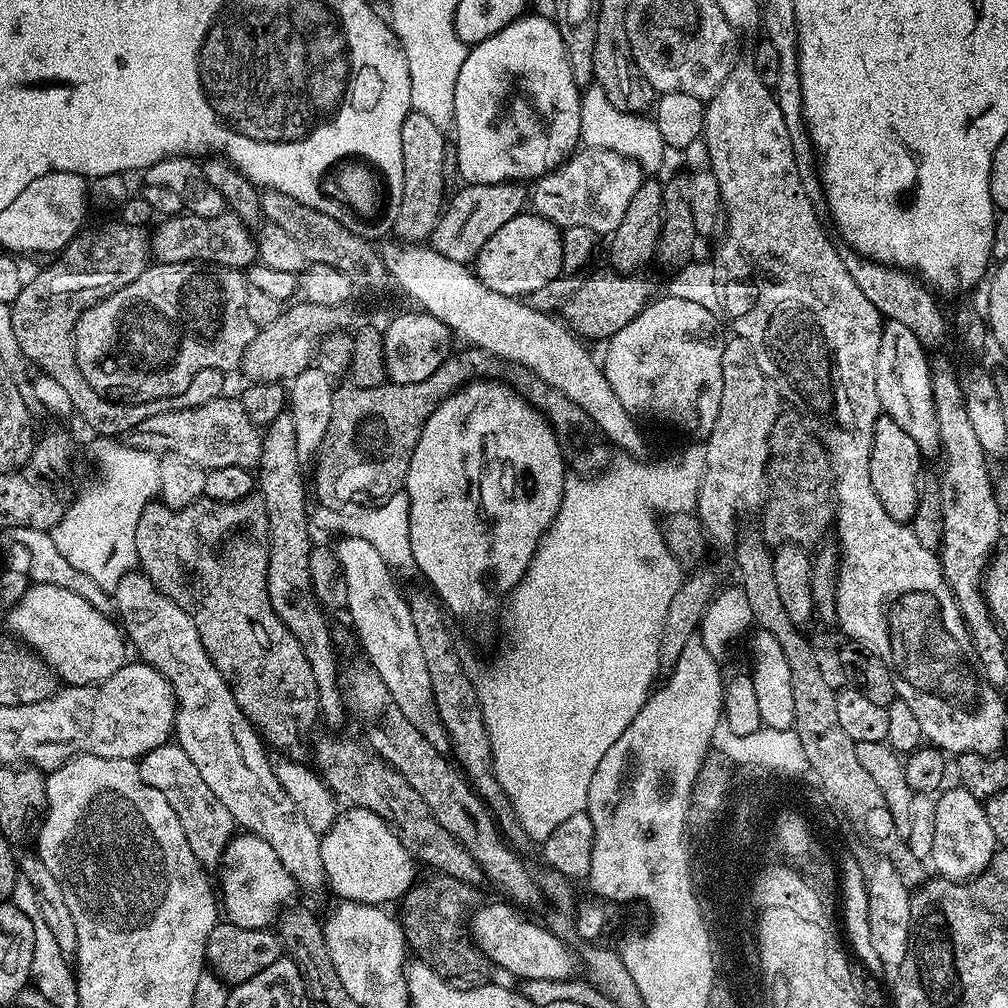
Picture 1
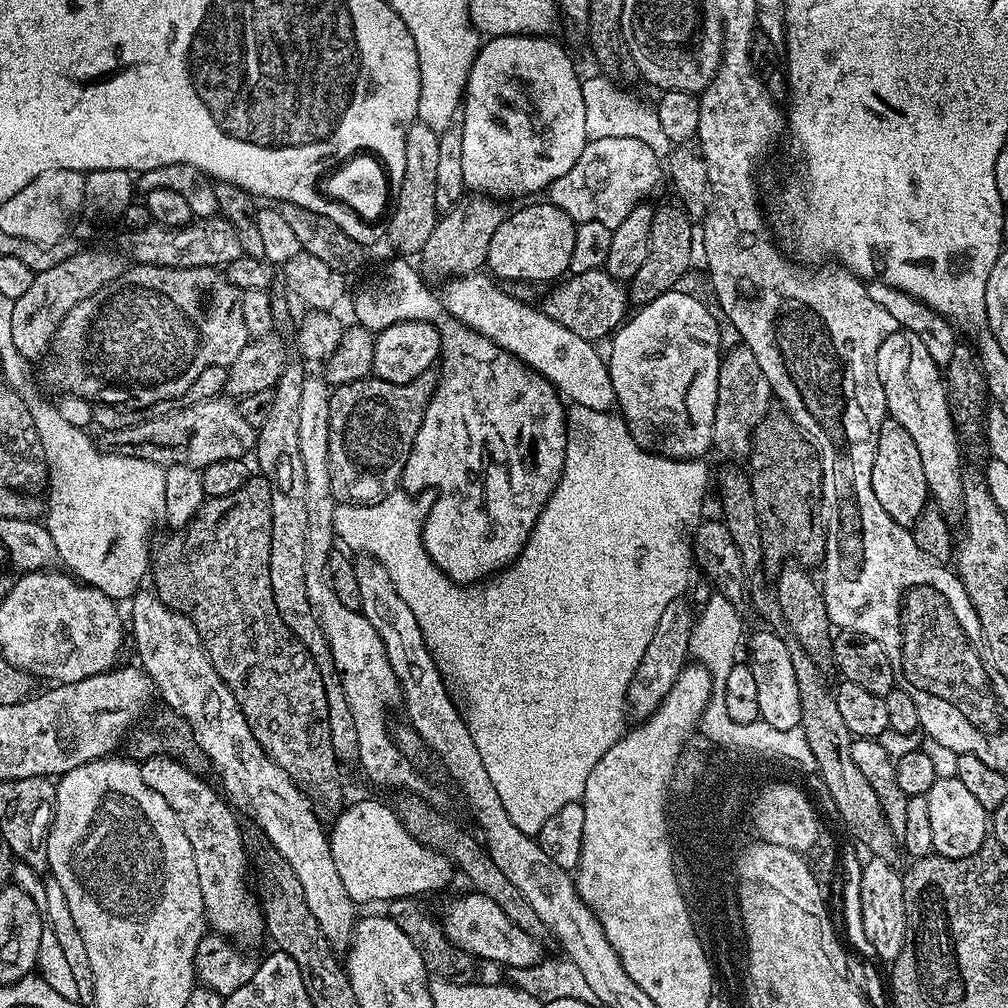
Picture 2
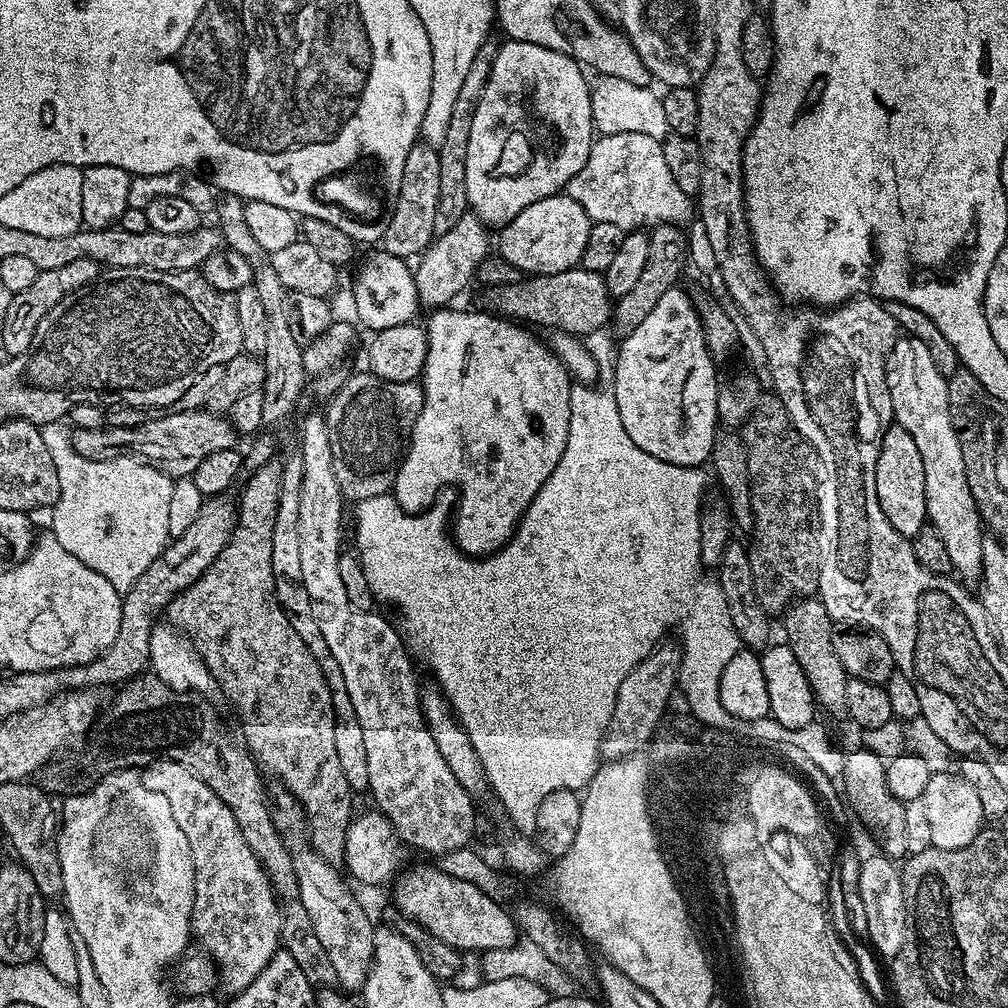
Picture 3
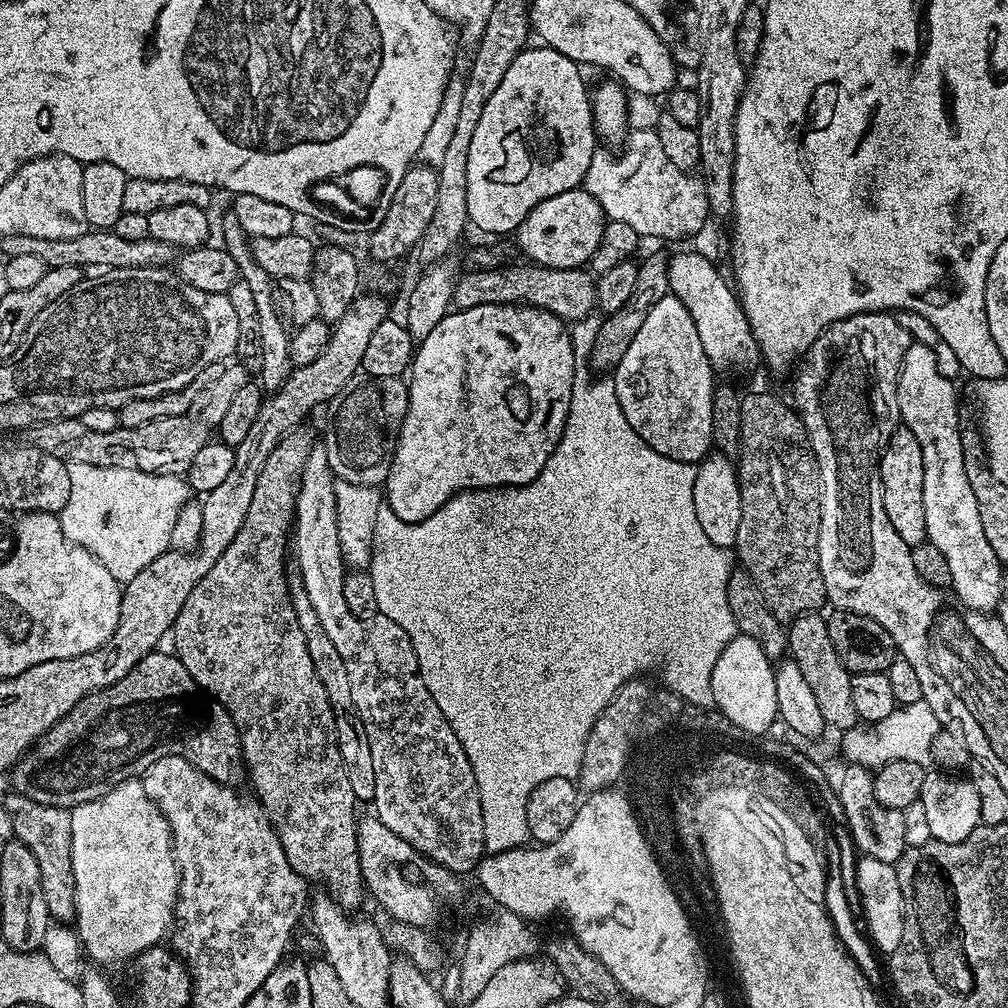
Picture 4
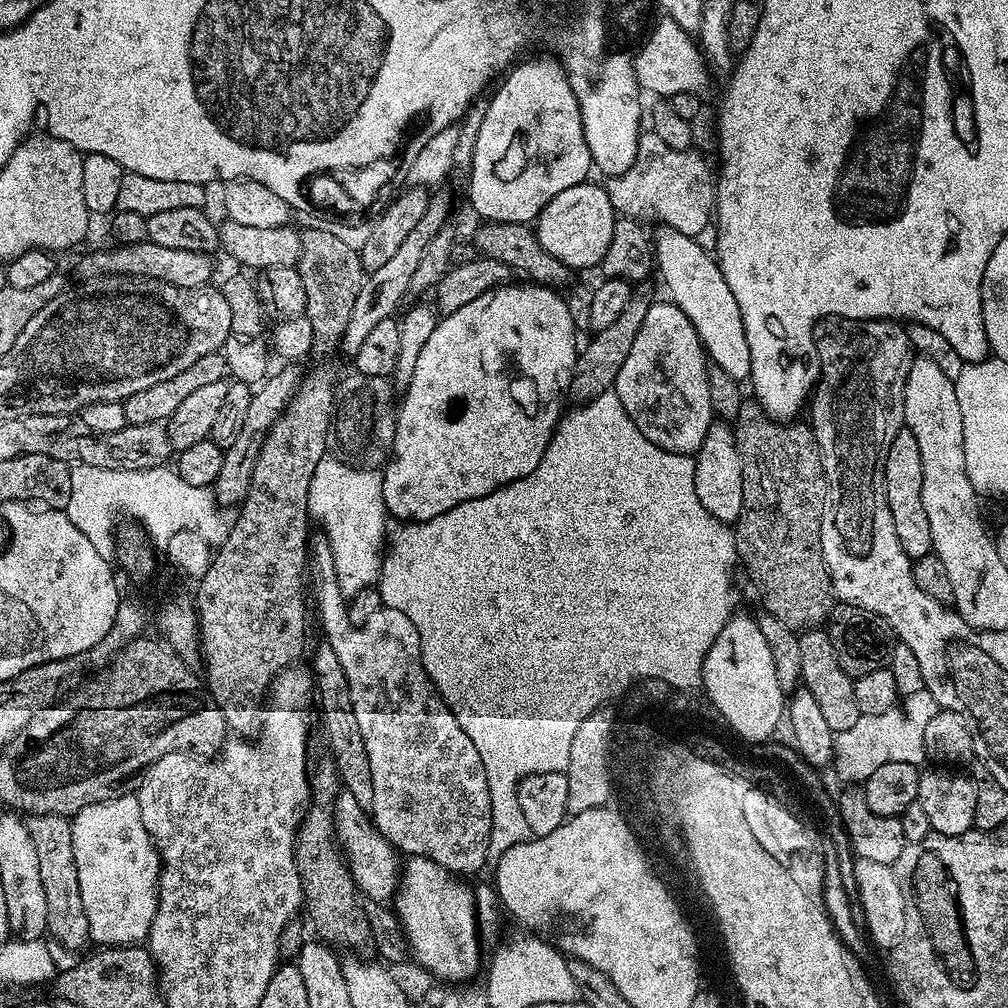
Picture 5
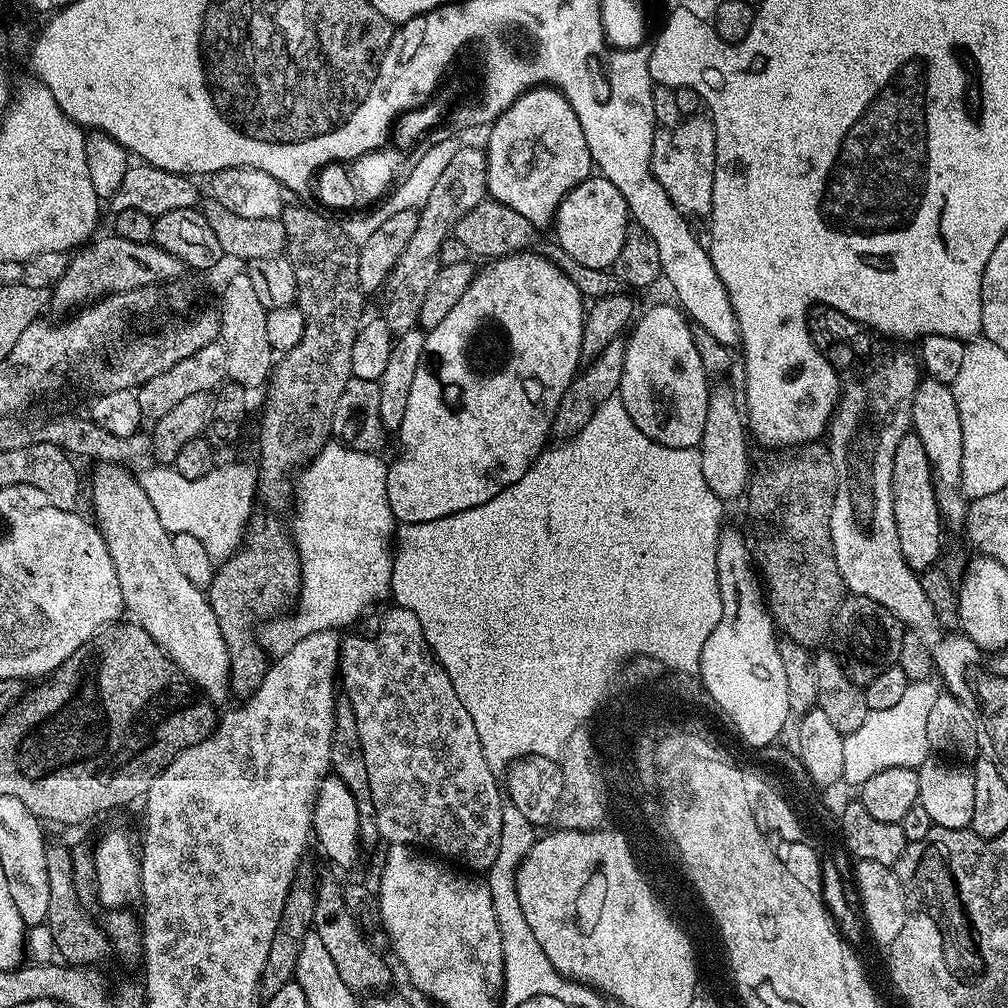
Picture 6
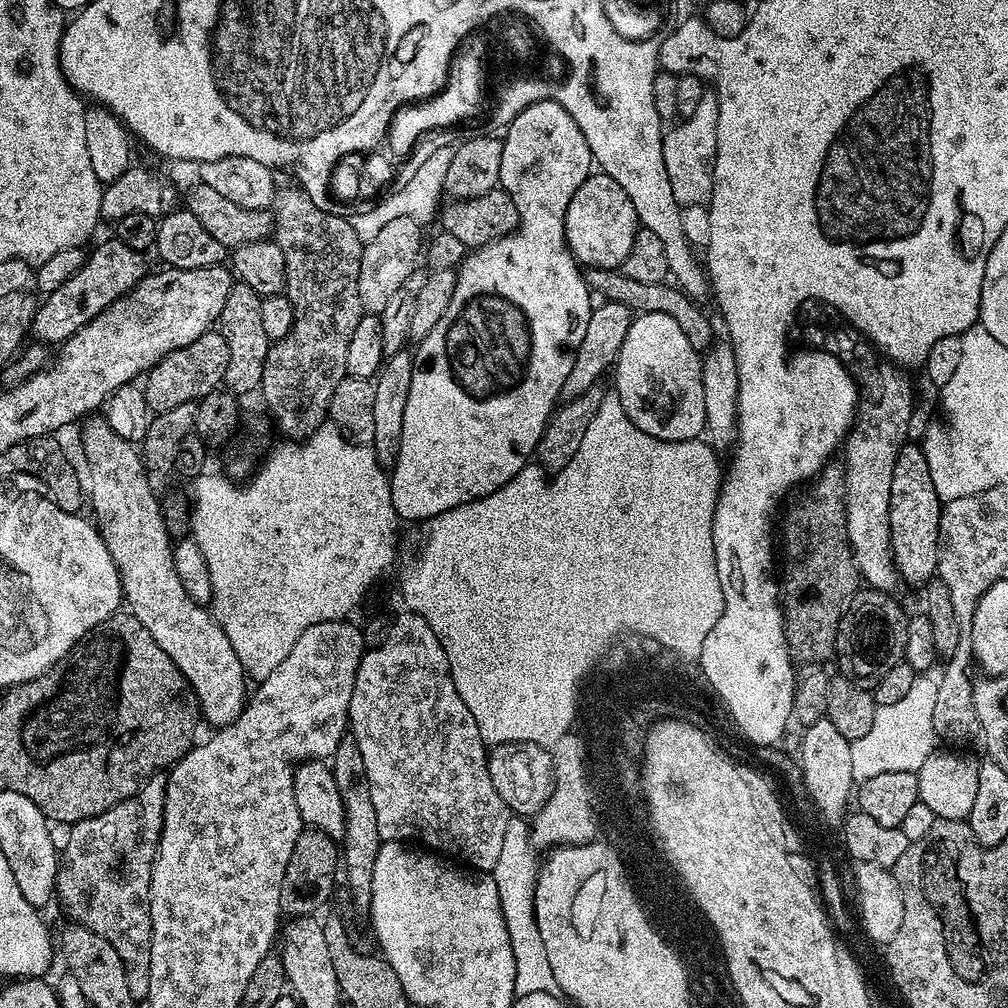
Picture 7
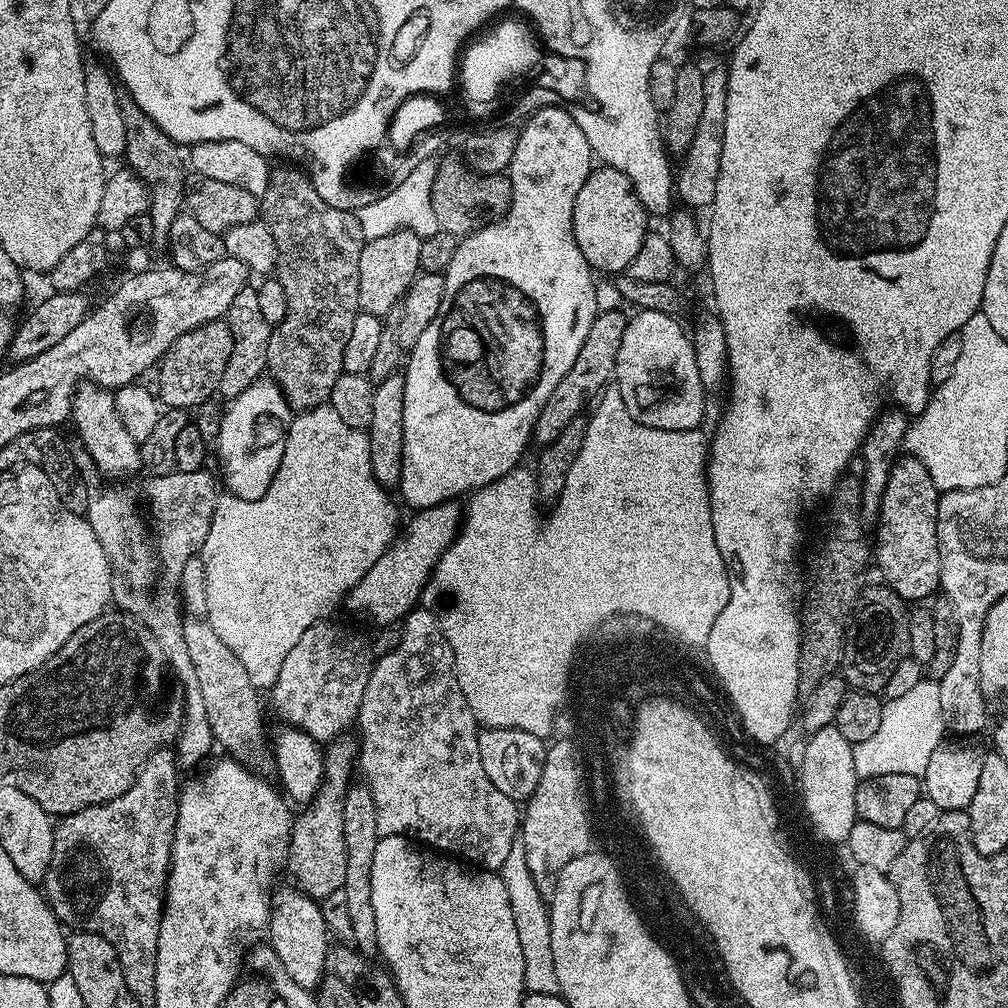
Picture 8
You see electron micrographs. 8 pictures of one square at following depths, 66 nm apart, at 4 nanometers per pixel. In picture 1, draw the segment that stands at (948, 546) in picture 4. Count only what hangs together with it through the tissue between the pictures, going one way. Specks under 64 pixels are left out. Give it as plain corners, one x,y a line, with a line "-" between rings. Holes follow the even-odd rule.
888,320
878,346
876,385
883,415
894,418
918,446
921,457
939,457
938,418
934,414
934,390
930,386
932,367
930,356
923,344
914,338
914,333
902,326
902,322

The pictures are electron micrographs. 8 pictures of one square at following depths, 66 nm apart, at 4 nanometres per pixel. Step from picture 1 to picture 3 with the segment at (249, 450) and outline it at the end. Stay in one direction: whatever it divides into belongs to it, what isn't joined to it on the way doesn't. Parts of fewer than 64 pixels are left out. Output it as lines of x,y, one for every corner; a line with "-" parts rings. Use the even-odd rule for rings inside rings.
175,410
156,414
146,418
141,424
132,428
114,428
105,426
86,430
76,428
71,433
72,447
84,458
96,460
112,460
116,457
132,457
152,465
171,478
188,478
202,463
202,458
214,454
217,450
236,448
238,433
231,420
221,413
207,410
195,412
177,412

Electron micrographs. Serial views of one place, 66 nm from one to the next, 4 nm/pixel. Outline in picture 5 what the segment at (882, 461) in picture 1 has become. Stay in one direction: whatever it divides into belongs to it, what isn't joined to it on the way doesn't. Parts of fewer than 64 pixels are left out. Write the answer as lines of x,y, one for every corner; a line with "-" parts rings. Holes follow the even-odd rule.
901,430
888,451
888,461
884,467
884,485
888,491
888,505
894,518
898,542
902,542
902,550
906,550
909,560
913,562
932,552
930,518
926,518
926,506
922,502
923,481
922,454
918,450
918,442
912,432

